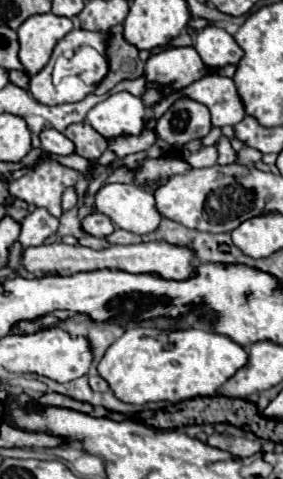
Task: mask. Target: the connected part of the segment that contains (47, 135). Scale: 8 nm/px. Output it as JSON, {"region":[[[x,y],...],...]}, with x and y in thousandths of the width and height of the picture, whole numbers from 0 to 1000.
{"region":[[[152,269],[145,273],[145,307],[166,319],[194,319],[194,324],[258,324],[265,319],[258,299],[201,269]]]}

